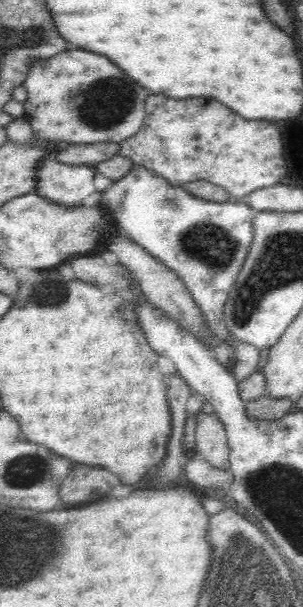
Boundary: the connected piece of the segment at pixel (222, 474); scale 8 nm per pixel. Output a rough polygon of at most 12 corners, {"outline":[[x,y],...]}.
{"outline":[[198,456],[185,458],[186,479],[223,493],[234,481],[230,468]]}

